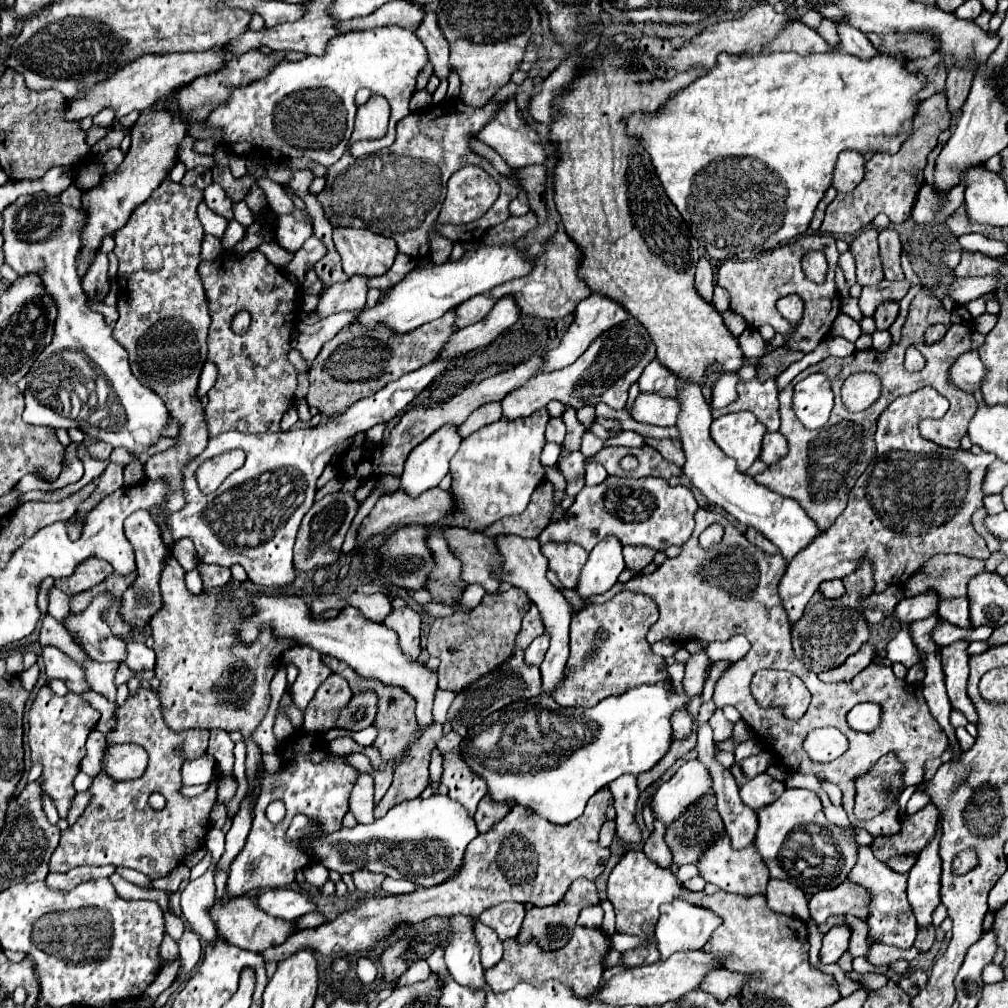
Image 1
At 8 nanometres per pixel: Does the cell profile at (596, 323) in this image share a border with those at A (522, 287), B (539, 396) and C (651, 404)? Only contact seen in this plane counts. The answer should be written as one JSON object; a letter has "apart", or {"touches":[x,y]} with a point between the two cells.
{"A":{"touches":[580,301]},"B":{"touches":[587,348]},"C":"apart"}

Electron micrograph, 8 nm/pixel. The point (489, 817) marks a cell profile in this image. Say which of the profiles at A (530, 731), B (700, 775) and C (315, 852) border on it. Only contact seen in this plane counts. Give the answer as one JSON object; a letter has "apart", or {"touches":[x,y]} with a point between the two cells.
{"A":{"touches":[496,801]},"B":"apart","C":{"touches":[476,825]}}

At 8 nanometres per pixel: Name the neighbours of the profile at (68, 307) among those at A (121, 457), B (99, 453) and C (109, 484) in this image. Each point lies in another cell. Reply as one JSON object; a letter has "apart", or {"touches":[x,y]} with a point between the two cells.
{"A":{"touches":[128,452]},"B":{"touches":[106,442]},"C":{"touches":[123,476]}}

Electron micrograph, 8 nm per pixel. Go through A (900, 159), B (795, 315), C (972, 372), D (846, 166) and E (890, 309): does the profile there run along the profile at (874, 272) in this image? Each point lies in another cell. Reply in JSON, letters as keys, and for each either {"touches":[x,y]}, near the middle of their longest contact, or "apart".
{"A":{"touches":[860,230]},"B":"apart","C":"apart","D":"apart","E":"apart"}

